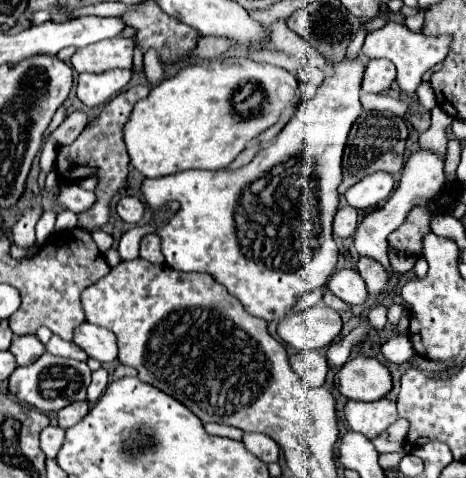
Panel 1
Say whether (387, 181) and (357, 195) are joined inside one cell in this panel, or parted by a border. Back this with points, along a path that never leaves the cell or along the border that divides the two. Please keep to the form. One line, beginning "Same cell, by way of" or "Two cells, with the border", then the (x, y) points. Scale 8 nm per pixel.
Same cell, by way of (372, 186)

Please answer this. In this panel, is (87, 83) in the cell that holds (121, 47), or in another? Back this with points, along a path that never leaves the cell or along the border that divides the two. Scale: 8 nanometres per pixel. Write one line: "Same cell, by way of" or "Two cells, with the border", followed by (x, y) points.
Two cells, with the border (76, 75), (80, 75), (83, 73), (102, 74), (102, 72), (107, 72), (108, 70), (115, 69), (131, 70)

